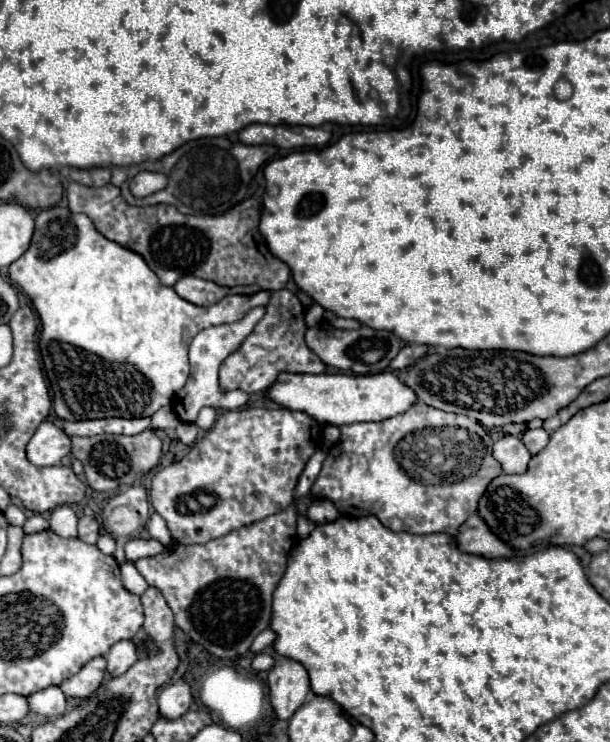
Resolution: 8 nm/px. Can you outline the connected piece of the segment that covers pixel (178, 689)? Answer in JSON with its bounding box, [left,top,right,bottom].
[159,683,193,721]

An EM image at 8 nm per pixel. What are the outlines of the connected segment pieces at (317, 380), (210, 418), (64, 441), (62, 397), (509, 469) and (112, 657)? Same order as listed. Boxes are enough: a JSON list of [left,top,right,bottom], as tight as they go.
[[265,371,417,425],[197,407,215,429],[27,421,71,467],[9,205,271,421],[493,435,531,475],[105,641,137,677]]

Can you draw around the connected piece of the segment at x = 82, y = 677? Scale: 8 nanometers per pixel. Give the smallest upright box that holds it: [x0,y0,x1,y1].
[59,657,105,699]

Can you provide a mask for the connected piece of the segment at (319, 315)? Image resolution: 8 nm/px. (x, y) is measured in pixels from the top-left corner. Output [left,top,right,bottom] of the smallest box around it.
[305,303,325,328]

